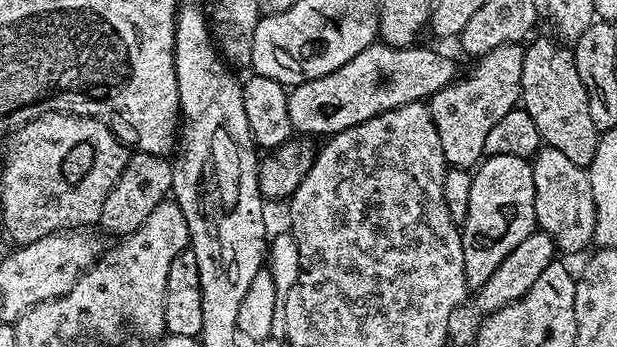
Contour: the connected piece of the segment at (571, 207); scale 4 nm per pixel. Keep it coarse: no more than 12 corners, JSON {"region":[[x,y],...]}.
{"region":[[556,147],[532,158],[537,228],[578,253],[594,241],[589,172]]}

